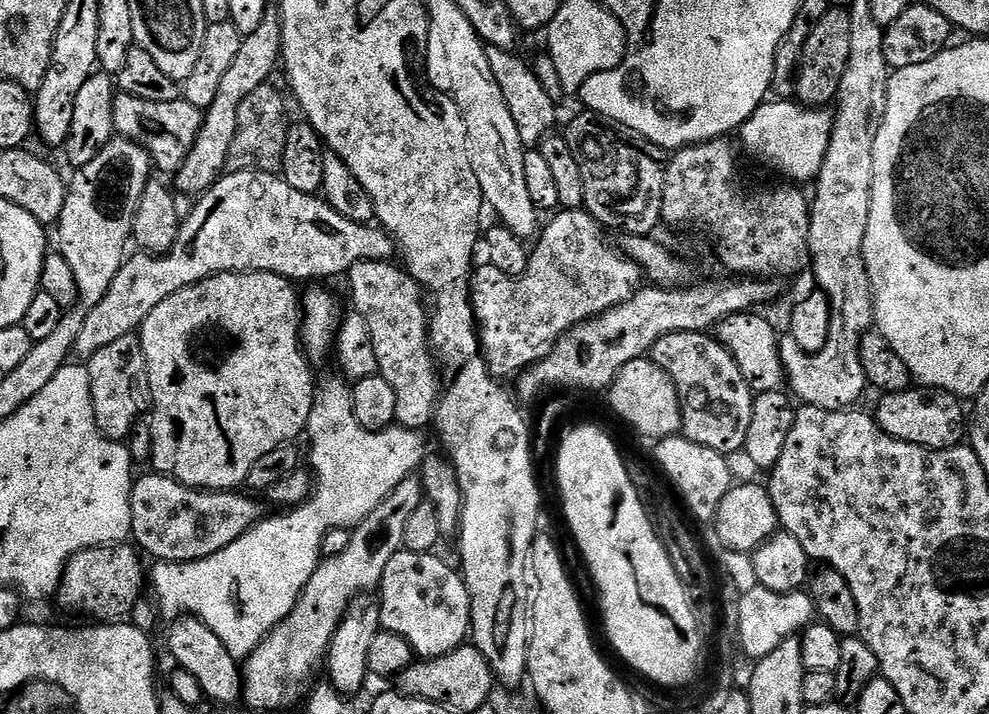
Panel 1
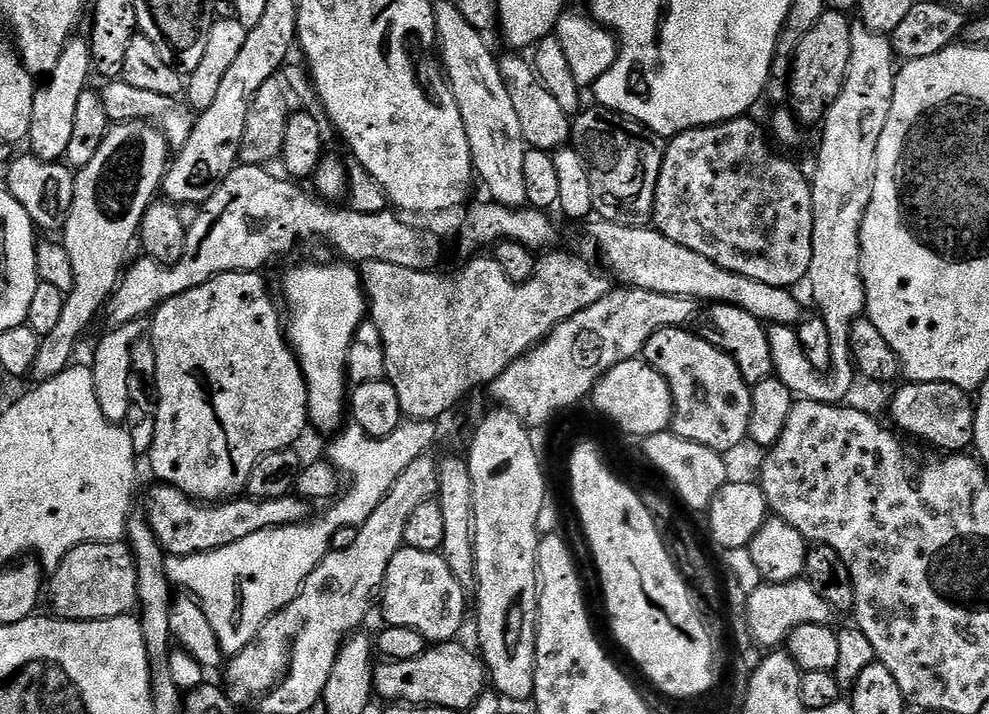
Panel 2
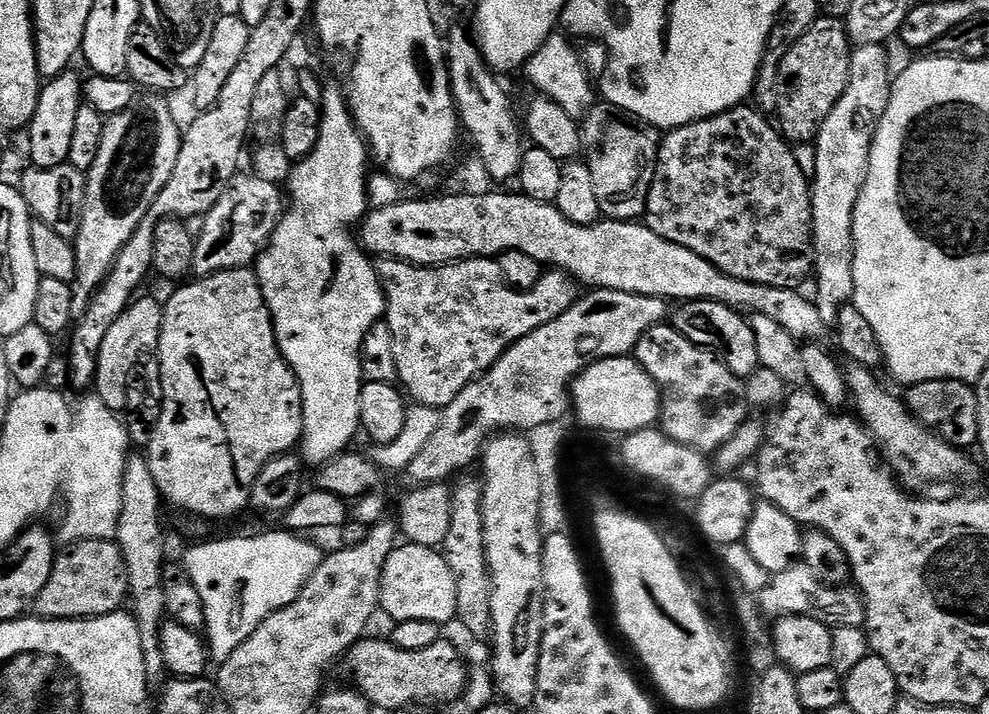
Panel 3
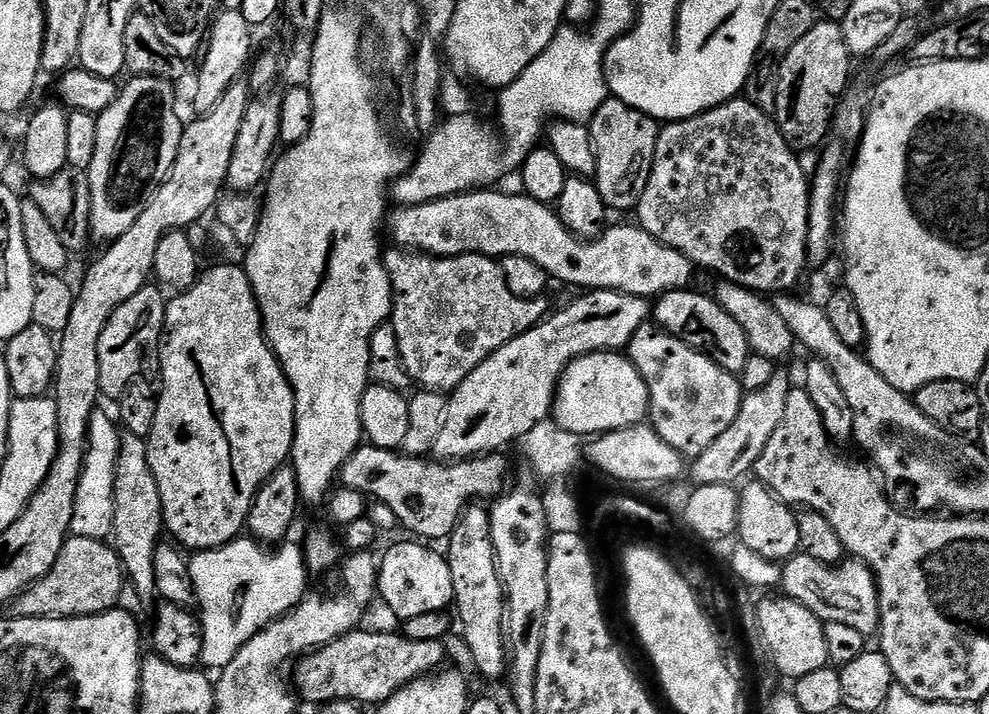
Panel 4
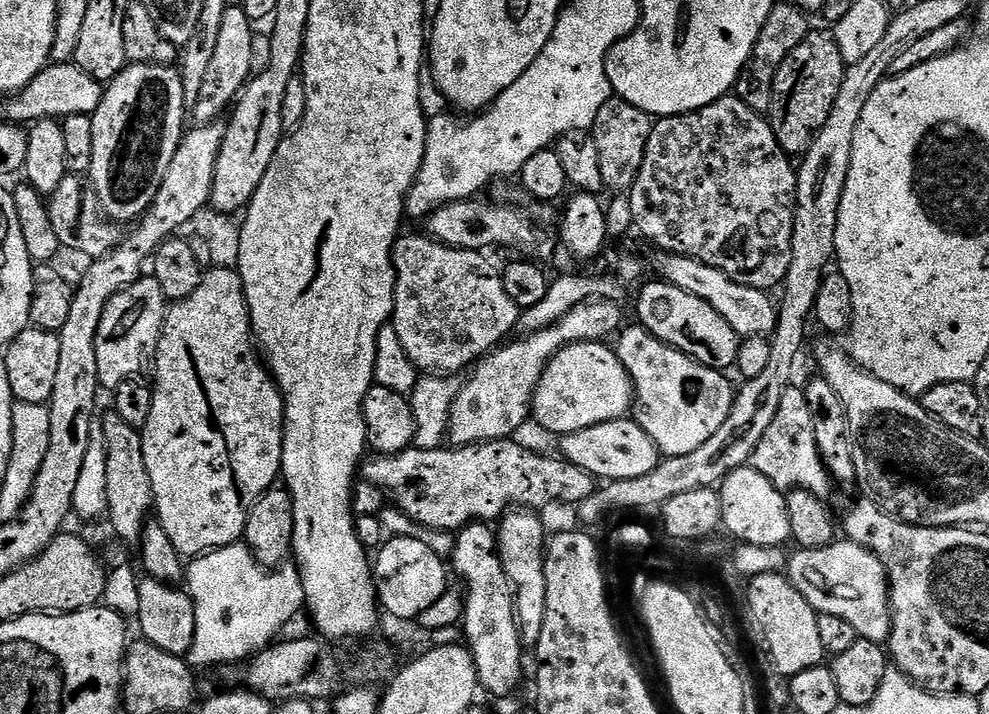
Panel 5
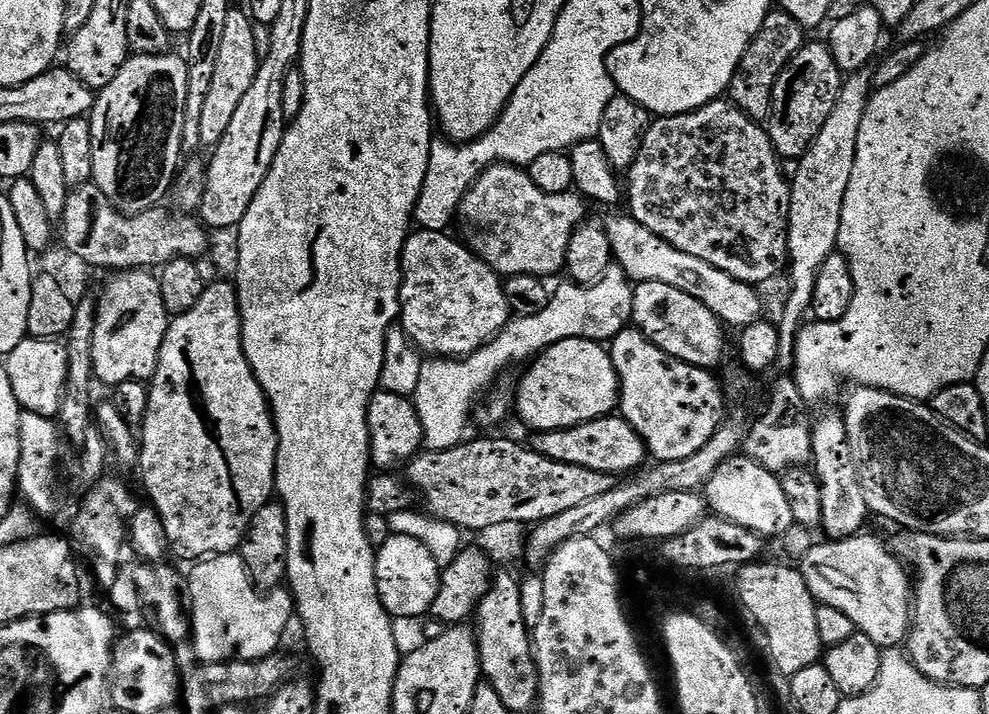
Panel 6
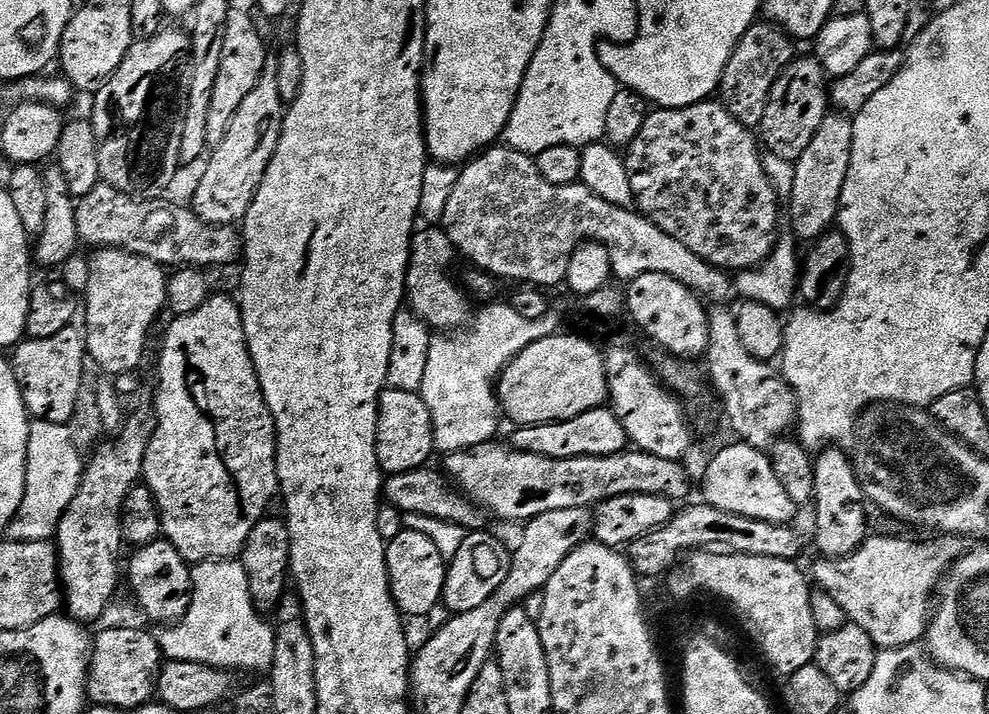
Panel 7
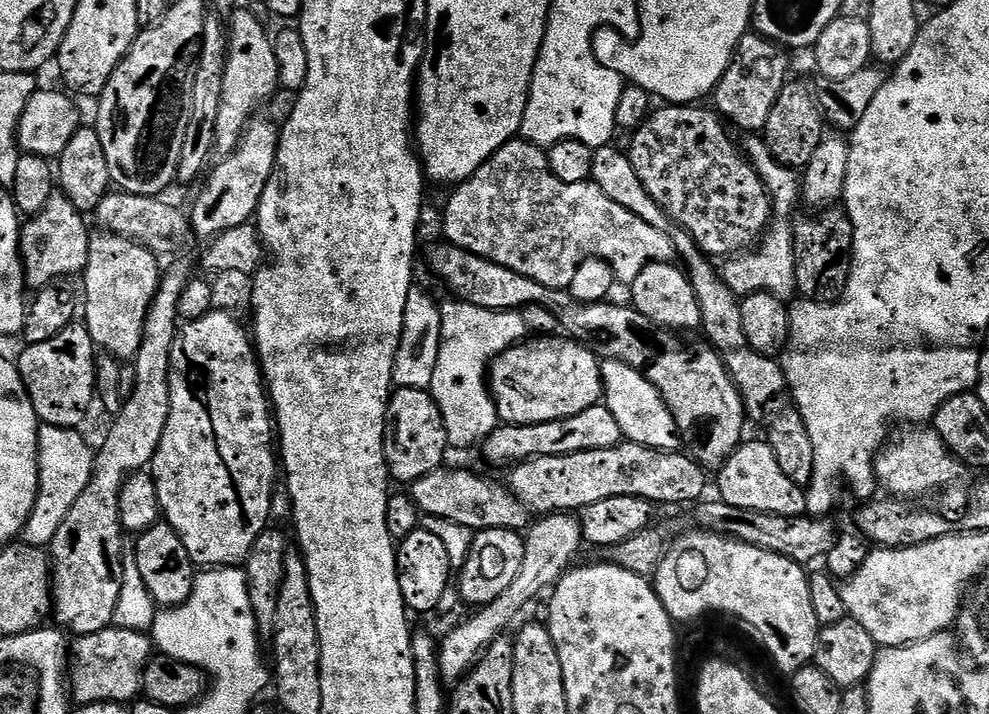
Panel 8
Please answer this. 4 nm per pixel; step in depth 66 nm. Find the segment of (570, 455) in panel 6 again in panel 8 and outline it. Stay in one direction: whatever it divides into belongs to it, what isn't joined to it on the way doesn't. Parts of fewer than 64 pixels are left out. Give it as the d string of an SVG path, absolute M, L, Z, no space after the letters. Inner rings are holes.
M601 402L590 406L590 410L582 410L582 414L574 414L570 418L562 418L554 422L501 423L482 441L482 449L484 448L484 456L490 463L512 466L519 461L530 460L533 456L565 456L582 450L602 450L621 443L621 440L618 421Z

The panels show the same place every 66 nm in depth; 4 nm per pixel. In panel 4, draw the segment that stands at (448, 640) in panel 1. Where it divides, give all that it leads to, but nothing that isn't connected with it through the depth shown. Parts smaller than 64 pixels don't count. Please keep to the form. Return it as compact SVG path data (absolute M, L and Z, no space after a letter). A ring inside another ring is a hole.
M412 542L416 544L396 544L393 548L388 548L378 560L378 596L384 604L393 612L400 616L401 621L410 618L418 618L418 614L434 614L443 612L455 601L454 578L450 578L450 566L443 555L435 552L435 547L424 542Z

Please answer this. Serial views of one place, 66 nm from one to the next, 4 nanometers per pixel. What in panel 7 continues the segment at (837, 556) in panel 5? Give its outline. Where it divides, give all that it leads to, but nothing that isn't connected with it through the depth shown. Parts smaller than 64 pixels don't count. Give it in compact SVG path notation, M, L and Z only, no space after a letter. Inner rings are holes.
M872 534L859 550L841 560L817 559L811 575L814 580L816 575L815 583L846 610L849 621L870 634L877 649L916 646L925 639L934 608L934 593L944 573L966 551L965 541L959 536L928 539L932 540L919 544L916 540Z

